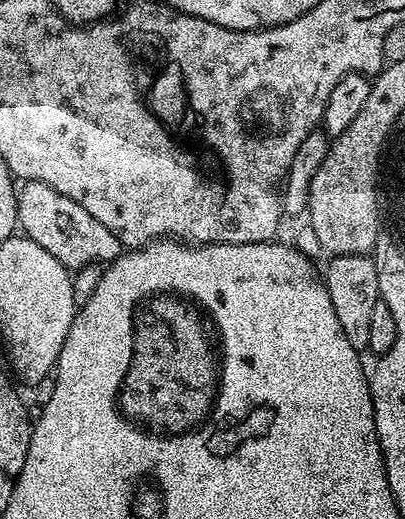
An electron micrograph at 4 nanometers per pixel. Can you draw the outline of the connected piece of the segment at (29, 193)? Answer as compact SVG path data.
M27 180L17 189L18 193L18 226L19 229L36 246L44 246L52 258L56 258L68 270L77 270L99 262L117 260L124 251L124 245L94 217L93 212L84 210L80 202L52 190L44 182Z

